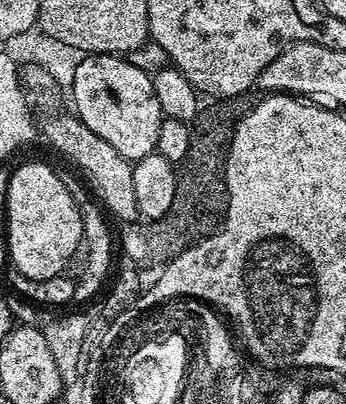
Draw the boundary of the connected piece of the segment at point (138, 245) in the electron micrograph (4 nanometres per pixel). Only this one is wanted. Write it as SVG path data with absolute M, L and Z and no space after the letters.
M247 92L238 94L234 98L223 98L221 100L211 101L210 107L203 109L198 117L194 119L190 127L190 135L192 136L192 144L188 144L188 156L177 167L176 173L176 196L172 196L172 208L168 208L168 212L164 217L151 221L147 230L134 231L130 228L121 235L126 241L126 247L129 247L130 254L134 258L147 259L152 264L168 263L176 256L180 256L183 251L182 246L186 243L201 242L203 238L209 238L221 227L224 221L224 211L227 204L226 187L228 179L226 176L226 161L230 155L230 145L232 144L232 136L236 132L238 122L244 117L248 111L254 107L256 101L255 95Z

